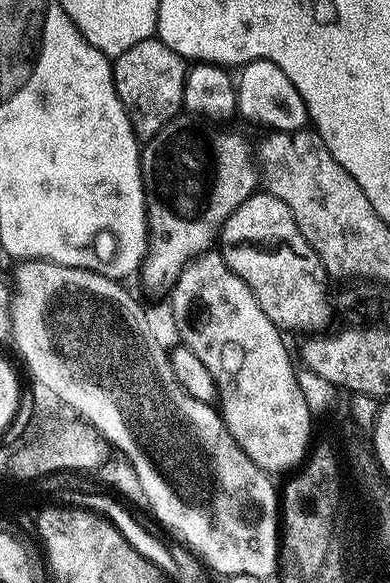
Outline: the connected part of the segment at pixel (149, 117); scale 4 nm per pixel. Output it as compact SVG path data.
M156 38L135 42L112 61L113 85L121 104L129 113L129 121L138 141L150 140L163 125L183 108L187 64L175 50Z

